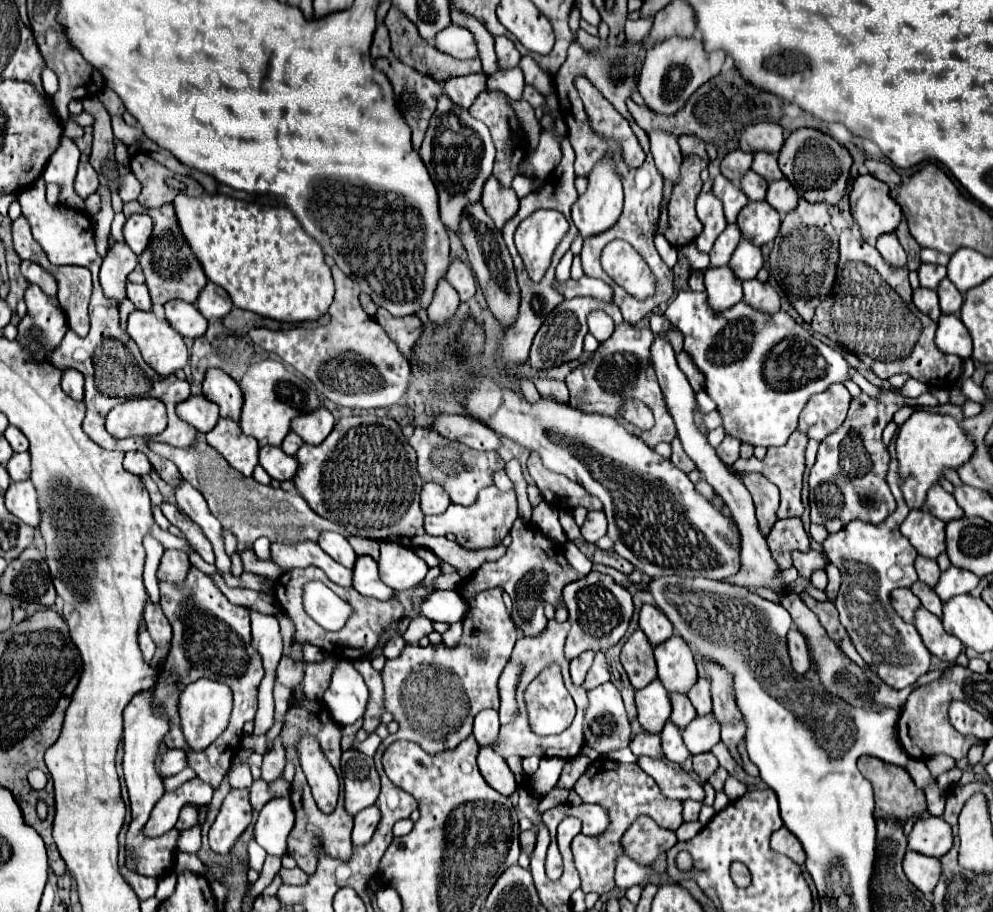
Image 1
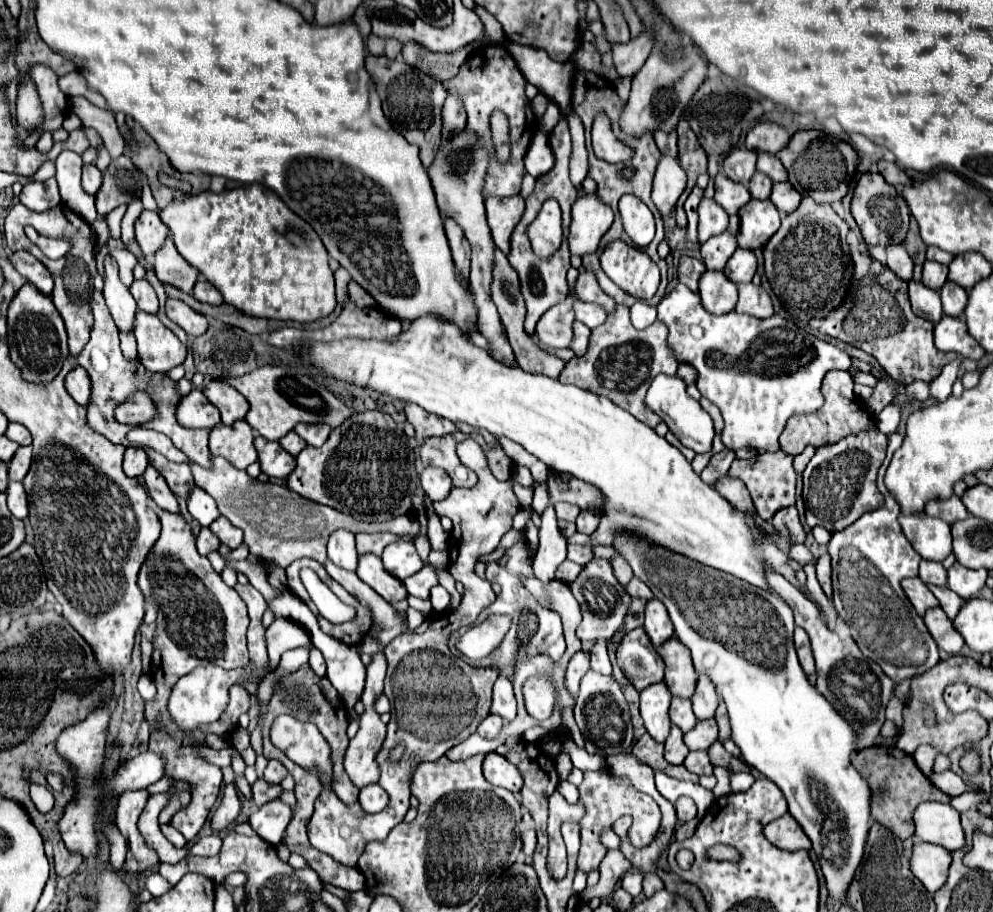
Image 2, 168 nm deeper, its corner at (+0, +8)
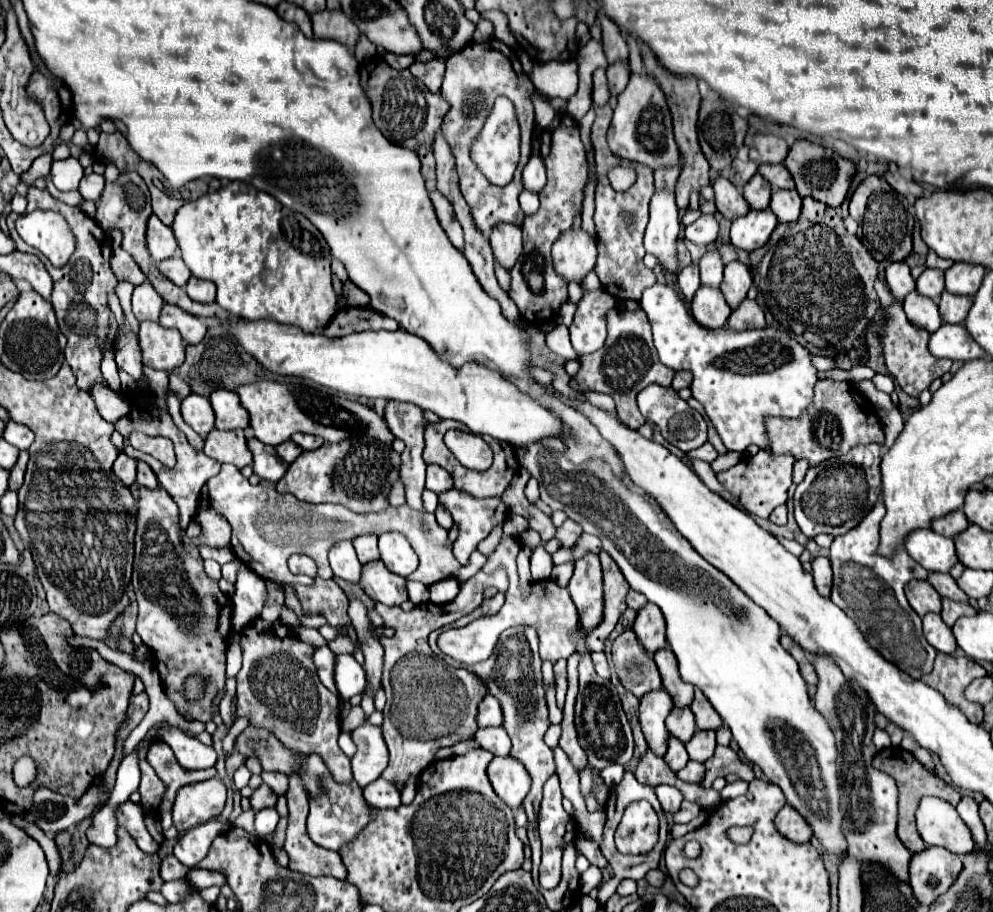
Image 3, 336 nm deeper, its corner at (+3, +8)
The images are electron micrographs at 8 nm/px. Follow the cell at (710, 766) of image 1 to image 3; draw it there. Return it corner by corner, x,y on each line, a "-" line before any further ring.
688,761
688,765
676,775
682,781
686,781
686,783
702,783
702,779
704,779
704,765
698,763
698,761

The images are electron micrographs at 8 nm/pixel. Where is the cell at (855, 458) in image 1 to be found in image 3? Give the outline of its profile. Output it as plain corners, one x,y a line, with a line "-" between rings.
858,445
842,459
828,459
818,467
810,467
804,481
794,493
794,517
800,531
814,539
820,533
834,537
852,531
874,507
880,495
880,447

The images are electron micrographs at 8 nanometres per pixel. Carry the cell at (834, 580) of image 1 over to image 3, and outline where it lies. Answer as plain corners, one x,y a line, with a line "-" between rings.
820,555
812,561
812,575
814,575
814,583
820,595
830,597
830,589
832,589
832,567
830,567
830,559

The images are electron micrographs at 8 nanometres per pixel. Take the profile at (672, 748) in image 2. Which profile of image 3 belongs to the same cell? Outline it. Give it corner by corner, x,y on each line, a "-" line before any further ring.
670,737
670,741
668,741
668,753
664,755
664,761
670,765
670,769
674,773
680,771
680,769
684,769
686,763
688,763
688,753
686,753
684,743
678,741
678,739
674,739
674,737

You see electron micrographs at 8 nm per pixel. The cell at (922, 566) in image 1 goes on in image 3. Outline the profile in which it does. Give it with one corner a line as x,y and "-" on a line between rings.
930,573
928,575
928,583
934,585
934,589
948,599
960,601
960,603
968,603
968,595
960,591
960,587
956,585
956,581
952,579
952,575
938,575
938,573

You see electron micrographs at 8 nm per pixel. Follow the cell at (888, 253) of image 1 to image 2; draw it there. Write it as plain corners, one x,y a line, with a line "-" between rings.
889,243
887,245
887,267
901,279
911,281
913,275
913,261
903,243

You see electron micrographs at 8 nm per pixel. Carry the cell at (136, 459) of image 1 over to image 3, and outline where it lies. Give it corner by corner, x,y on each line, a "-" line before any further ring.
118,455
118,459
114,461
114,467
112,467
114,475
126,485
130,487
134,481
136,481
136,461
128,455

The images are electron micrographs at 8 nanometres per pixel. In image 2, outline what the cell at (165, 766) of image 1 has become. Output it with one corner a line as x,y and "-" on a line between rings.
145,751
133,759
129,759
123,767
119,767
117,775
103,783
105,795
121,795
127,789
145,789
157,783
165,775
165,757
153,751

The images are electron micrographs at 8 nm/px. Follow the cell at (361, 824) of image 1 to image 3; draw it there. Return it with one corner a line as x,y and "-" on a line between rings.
380,777
364,787
364,799
368,801
370,807
390,809
400,805
400,791
394,787
394,783

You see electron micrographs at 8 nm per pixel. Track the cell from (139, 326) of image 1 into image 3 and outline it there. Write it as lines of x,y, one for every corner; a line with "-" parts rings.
140,323
142,363
154,369
172,371
184,363
182,337
174,329
164,329
160,323

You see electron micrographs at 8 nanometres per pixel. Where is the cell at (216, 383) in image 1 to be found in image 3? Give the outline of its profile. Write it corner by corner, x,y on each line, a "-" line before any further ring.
214,391
210,395
210,405
216,415
216,429
246,429
250,419
234,391

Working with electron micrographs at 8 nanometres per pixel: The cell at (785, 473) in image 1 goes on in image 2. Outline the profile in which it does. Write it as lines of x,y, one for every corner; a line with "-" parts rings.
783,451
761,453
761,455
755,455
751,459
735,459
731,469
729,469
729,475
739,477
747,485
751,499
755,503
757,515
765,521
769,521
775,515
775,511
789,507
789,505
795,505
797,473
793,469
793,457
783,453

